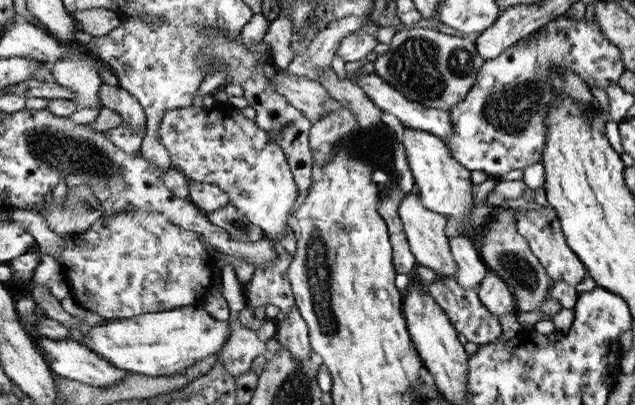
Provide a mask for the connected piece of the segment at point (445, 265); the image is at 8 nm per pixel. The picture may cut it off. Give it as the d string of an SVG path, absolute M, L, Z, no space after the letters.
M409 193L401 201L398 213L402 221L405 237L418 265L430 267L438 275L454 277L458 273L458 263L454 257L451 257L451 251L449 251L449 237L445 235L447 219L441 214L435 215L433 211L425 209L422 200L414 193Z

